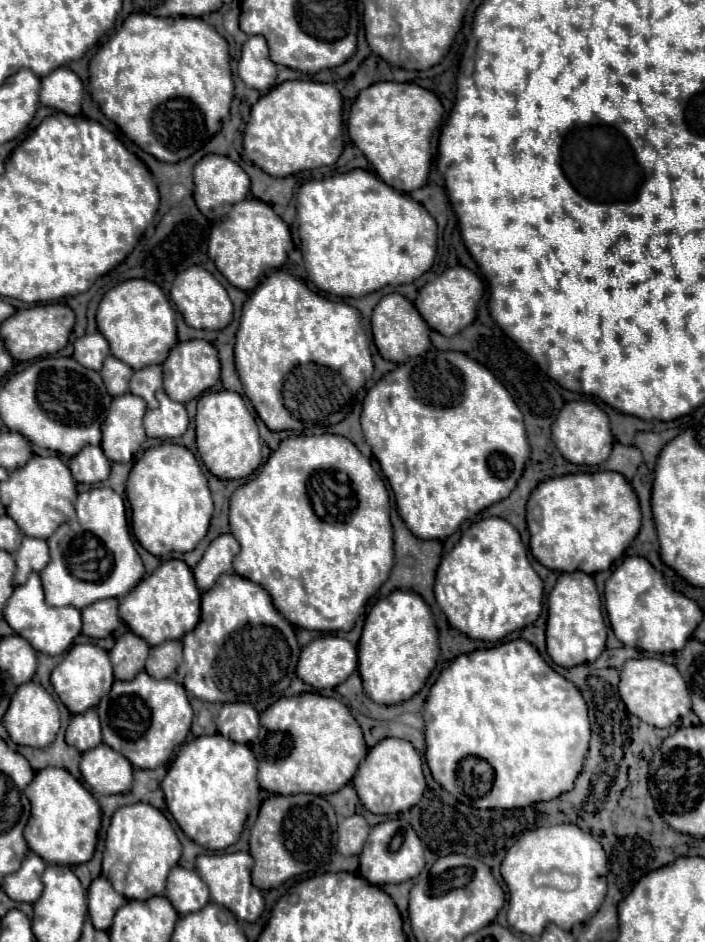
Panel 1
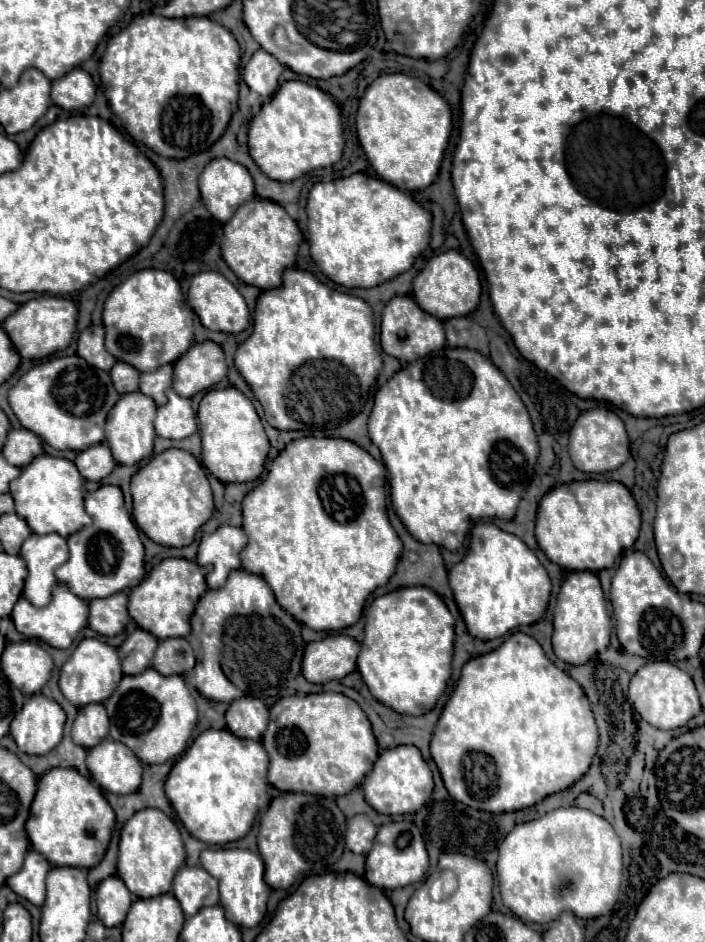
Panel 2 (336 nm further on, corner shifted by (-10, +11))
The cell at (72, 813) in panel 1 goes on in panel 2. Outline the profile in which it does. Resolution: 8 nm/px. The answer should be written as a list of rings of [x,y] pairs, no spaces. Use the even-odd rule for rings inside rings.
[[[56,767],[38,779],[38,791],[26,821],[26,835],[30,845],[48,857],[54,867],[92,869],[106,853],[114,821],[114,811],[98,785],[82,777],[76,769]]]

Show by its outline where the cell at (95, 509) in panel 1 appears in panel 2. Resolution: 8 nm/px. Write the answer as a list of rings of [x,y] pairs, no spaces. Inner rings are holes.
[[[102,485],[94,493],[86,493],[84,501],[92,525],[68,537],[70,559],[56,569],[56,579],[84,601],[132,589],[144,577],[144,545],[136,525],[124,509],[120,487]]]

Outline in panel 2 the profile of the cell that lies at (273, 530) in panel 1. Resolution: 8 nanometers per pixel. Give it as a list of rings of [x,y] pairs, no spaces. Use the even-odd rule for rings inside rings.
[[[304,437],[304,439],[296,439],[290,445],[286,445],[286,449],[272,461],[268,463],[268,477],[264,479],[264,483],[250,491],[242,503],[242,515],[244,515],[244,533],[248,535],[248,545],[244,549],[244,553],[240,553],[242,559],[242,567],[254,575],[264,577],[264,581],[268,581],[268,585],[272,587],[276,601],[280,603],[280,607],[290,613],[296,621],[304,623],[306,627],[314,629],[314,631],[340,631],[346,629],[350,625],[354,625],[360,615],[362,615],[362,607],[368,599],[368,595],[380,587],[386,585],[388,579],[394,575],[396,571],[396,563],[402,551],[402,543],[398,539],[398,535],[394,533],[394,529],[388,523],[386,517],[386,491],[384,491],[384,465],[380,461],[376,461],[368,451],[364,451],[362,447],[358,447],[352,441],[346,439],[334,439],[334,437]]]

